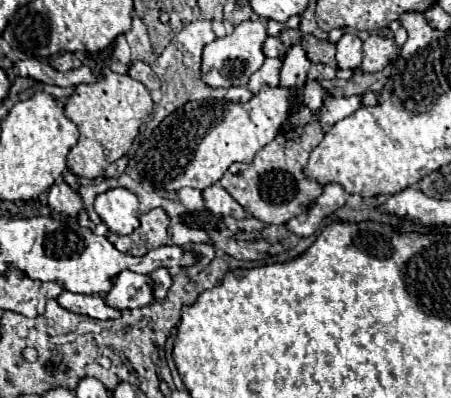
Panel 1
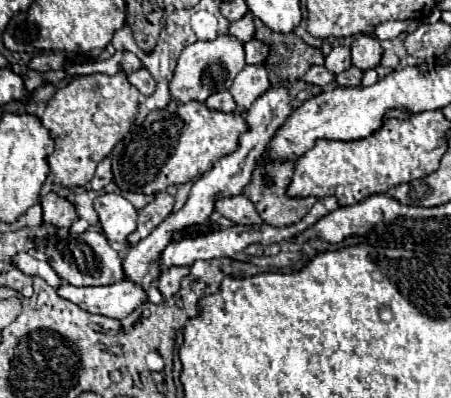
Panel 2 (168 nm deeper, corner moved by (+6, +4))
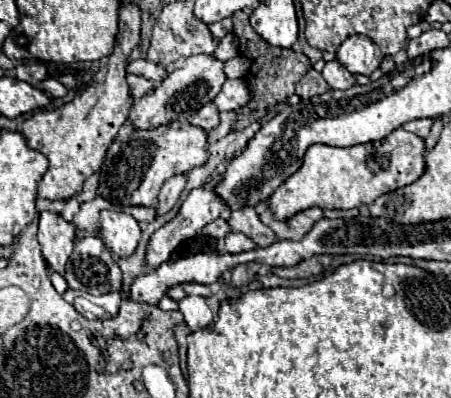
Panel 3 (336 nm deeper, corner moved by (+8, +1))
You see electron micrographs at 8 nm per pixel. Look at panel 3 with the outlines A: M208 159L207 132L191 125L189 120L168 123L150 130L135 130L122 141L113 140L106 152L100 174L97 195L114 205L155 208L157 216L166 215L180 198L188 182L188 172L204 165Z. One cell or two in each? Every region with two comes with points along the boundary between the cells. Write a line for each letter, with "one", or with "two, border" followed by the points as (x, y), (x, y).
A: two, border (186, 174), (184, 172), (173, 174), (161, 185), (157, 195), (158, 202), (155, 207)

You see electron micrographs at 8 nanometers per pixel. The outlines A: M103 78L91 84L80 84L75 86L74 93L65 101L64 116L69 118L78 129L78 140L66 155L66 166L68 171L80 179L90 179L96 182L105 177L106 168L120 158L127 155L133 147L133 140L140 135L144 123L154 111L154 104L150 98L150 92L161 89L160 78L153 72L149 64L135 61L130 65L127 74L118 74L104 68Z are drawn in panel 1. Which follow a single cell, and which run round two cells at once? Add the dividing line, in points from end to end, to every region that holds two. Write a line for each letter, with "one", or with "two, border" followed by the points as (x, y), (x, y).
A: two, border (127, 75), (141, 82), (150, 91)

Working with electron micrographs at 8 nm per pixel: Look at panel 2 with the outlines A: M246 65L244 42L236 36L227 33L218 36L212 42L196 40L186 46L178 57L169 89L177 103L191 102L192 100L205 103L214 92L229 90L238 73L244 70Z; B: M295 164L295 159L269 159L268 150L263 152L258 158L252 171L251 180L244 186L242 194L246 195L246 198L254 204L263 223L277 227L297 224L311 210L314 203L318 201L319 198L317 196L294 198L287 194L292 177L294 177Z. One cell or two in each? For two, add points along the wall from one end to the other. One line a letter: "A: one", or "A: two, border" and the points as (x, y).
A: one
B: one

